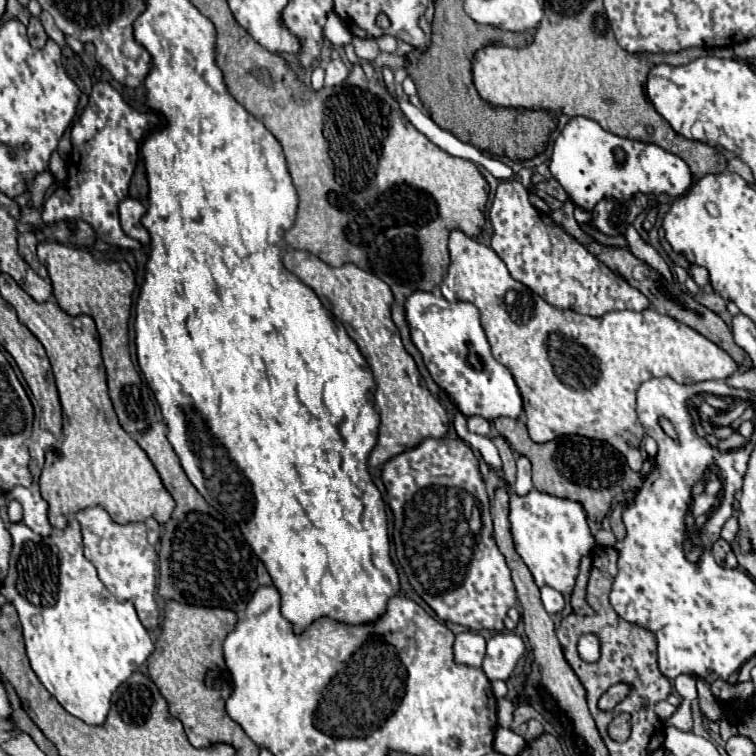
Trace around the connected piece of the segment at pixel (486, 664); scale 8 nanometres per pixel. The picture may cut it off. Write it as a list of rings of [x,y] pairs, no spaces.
[[[497,633],[491,641],[487,641],[487,653],[483,659],[483,673],[489,681],[509,679],[519,657],[525,653],[525,645],[515,633]]]

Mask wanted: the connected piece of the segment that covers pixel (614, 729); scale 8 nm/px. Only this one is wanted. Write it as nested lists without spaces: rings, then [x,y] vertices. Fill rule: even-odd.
[[[619,713],[609,723],[609,737],[613,741],[625,741],[629,735],[631,735],[631,715],[629,713]]]

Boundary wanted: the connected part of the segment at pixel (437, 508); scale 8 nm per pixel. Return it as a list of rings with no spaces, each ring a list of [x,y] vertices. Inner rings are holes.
[[[449,437],[425,439],[419,447],[387,461],[381,477],[393,511],[395,553],[417,595],[441,621],[459,623],[471,631],[503,631],[507,611],[517,607],[517,591],[511,581],[507,561],[493,539],[489,497],[471,447],[465,441]]]

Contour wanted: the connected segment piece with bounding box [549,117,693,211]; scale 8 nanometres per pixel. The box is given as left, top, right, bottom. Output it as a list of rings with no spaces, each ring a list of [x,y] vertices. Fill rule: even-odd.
[[[573,117],[565,125],[565,129],[555,141],[549,169],[553,177],[563,185],[563,189],[569,193],[571,201],[587,211],[591,211],[603,197],[629,199],[635,193],[654,195],[665,193],[671,197],[679,197],[693,183],[691,171],[681,157],[653,143],[643,143],[643,141],[633,141],[613,135],[605,131],[597,121],[587,117]],[[615,147],[623,147],[627,153],[627,161],[623,167],[619,167],[613,161]]]

